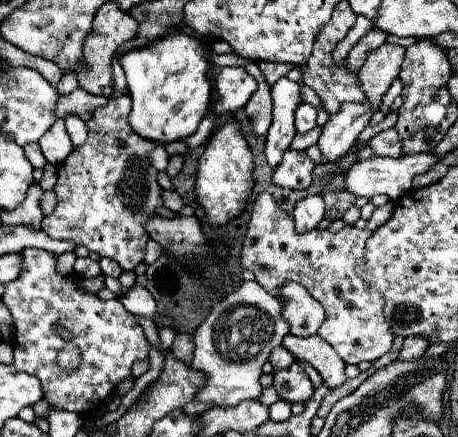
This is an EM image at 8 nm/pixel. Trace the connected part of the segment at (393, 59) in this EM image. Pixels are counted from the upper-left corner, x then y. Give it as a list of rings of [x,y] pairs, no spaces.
[[[388,42],[368,54],[358,76],[362,88],[366,90],[366,98],[372,110],[380,110],[384,94],[388,92],[392,80],[398,78],[402,60],[404,60],[404,48]]]

